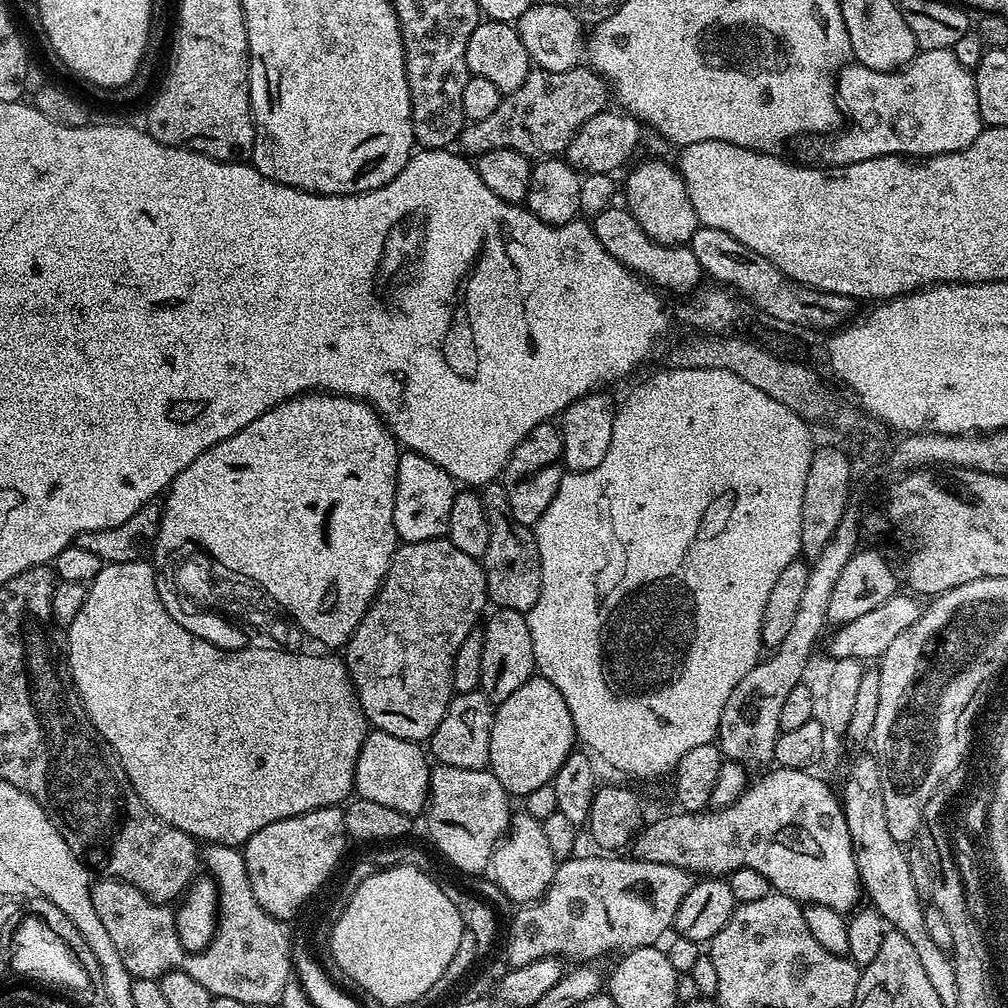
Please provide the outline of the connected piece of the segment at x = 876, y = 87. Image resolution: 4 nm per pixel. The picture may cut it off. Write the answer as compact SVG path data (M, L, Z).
M950 48L917 51L910 63L891 72L849 63L836 77L836 98L843 119L852 125L844 136L809 139L804 148L805 161L843 166L879 156L941 156L964 151L982 131L975 75L958 62Z

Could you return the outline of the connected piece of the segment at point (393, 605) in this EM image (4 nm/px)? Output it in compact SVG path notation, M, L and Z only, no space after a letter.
M446 538L401 543L397 547L386 578L380 583L372 604L349 638L343 649L345 652L342 652L364 718L375 731L394 734L394 738L431 741L454 695L452 671L458 646L462 646L462 642L466 642L468 635L481 623L484 607L489 607L489 604L484 569L477 557L462 554L462 550Z

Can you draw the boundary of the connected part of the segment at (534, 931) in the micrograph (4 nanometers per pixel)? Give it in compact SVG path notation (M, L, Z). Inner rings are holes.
M616 854L580 855L557 863L554 882L550 882L541 900L515 909L516 917L508 932L508 960L512 968L521 968L547 956L576 960L572 962L596 962L599 956L607 952L651 948L660 942L667 928L671 929L675 925L678 906L682 906L682 898L686 898L692 889L693 873L658 862L635 858L619 860L621 857Z

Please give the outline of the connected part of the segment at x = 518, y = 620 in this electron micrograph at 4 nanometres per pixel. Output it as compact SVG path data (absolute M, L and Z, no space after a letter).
M501 608L493 611L493 616L487 617L486 623L483 625L484 645L482 646L482 678L480 679L479 691L494 706L501 704L506 698L510 698L510 694L514 694L514 690L518 690L518 686L522 686L522 682L526 682L536 672L536 659L534 658L534 642L530 642L530 626L528 625L528 617L525 613L515 612L514 610L506 610Z

